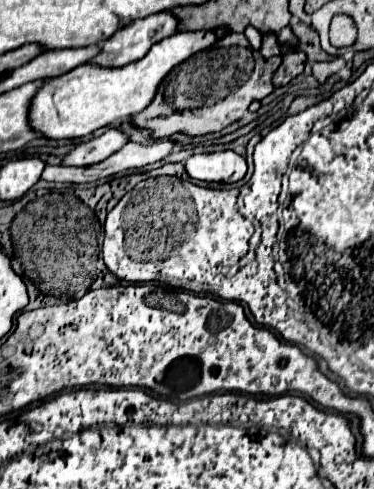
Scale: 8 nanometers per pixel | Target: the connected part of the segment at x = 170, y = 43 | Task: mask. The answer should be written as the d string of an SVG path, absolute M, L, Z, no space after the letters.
M212 31L174 33L158 41L144 59L120 69L98 69L96 65L80 65L66 75L48 79L30 101L28 125L46 139L78 139L110 125L116 119L128 119L140 113L154 99L160 81L190 55L208 49L216 41Z

